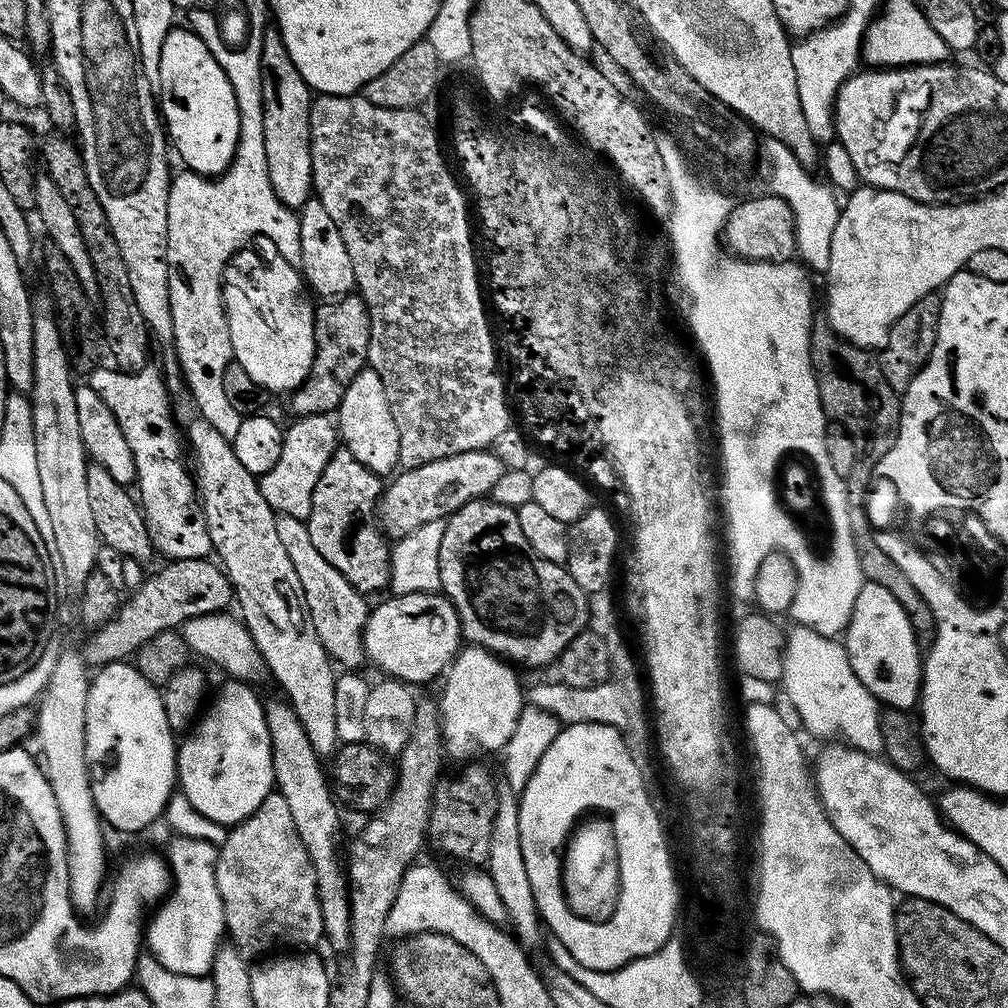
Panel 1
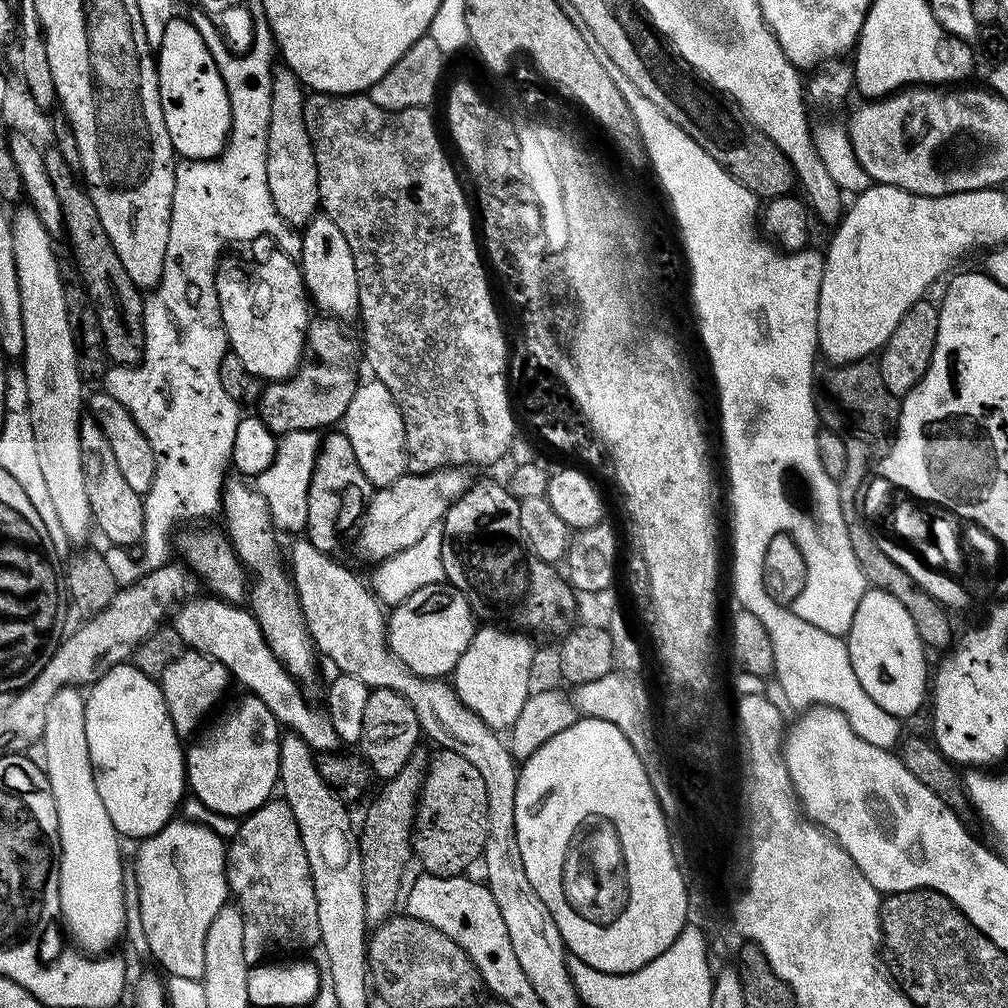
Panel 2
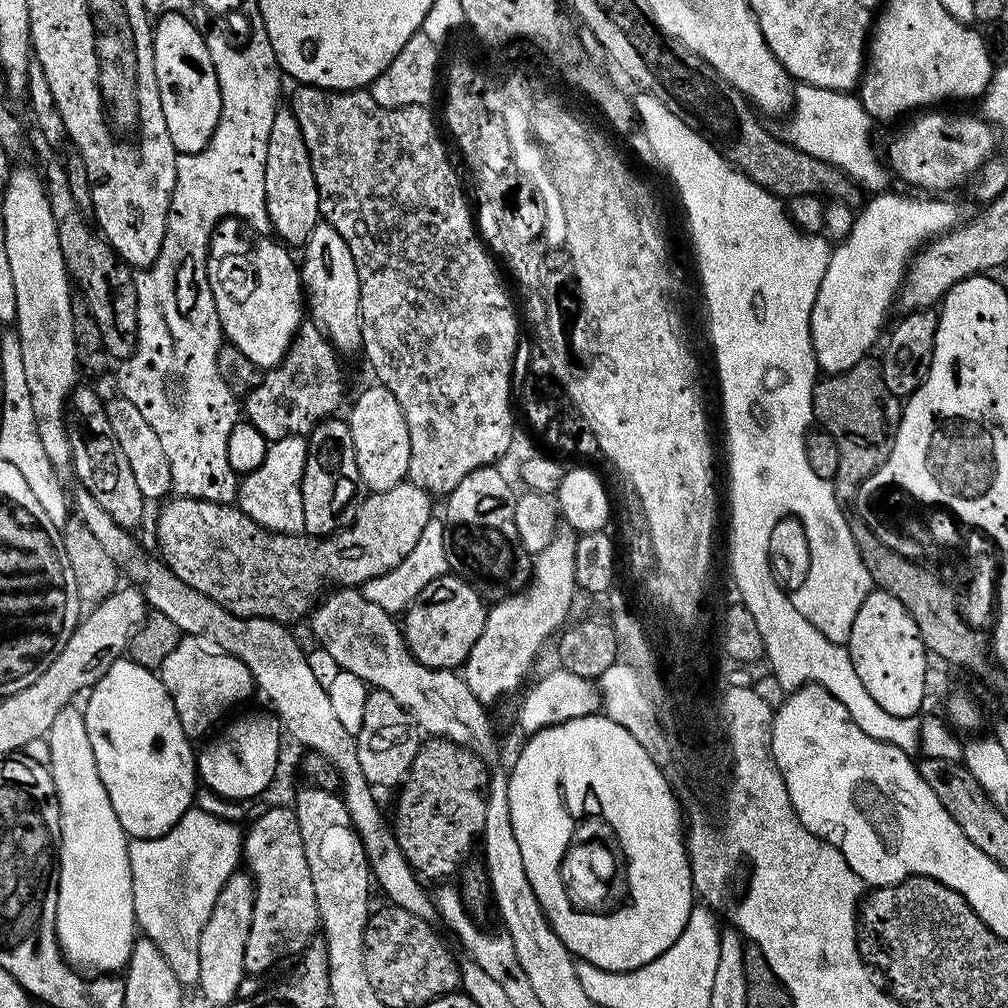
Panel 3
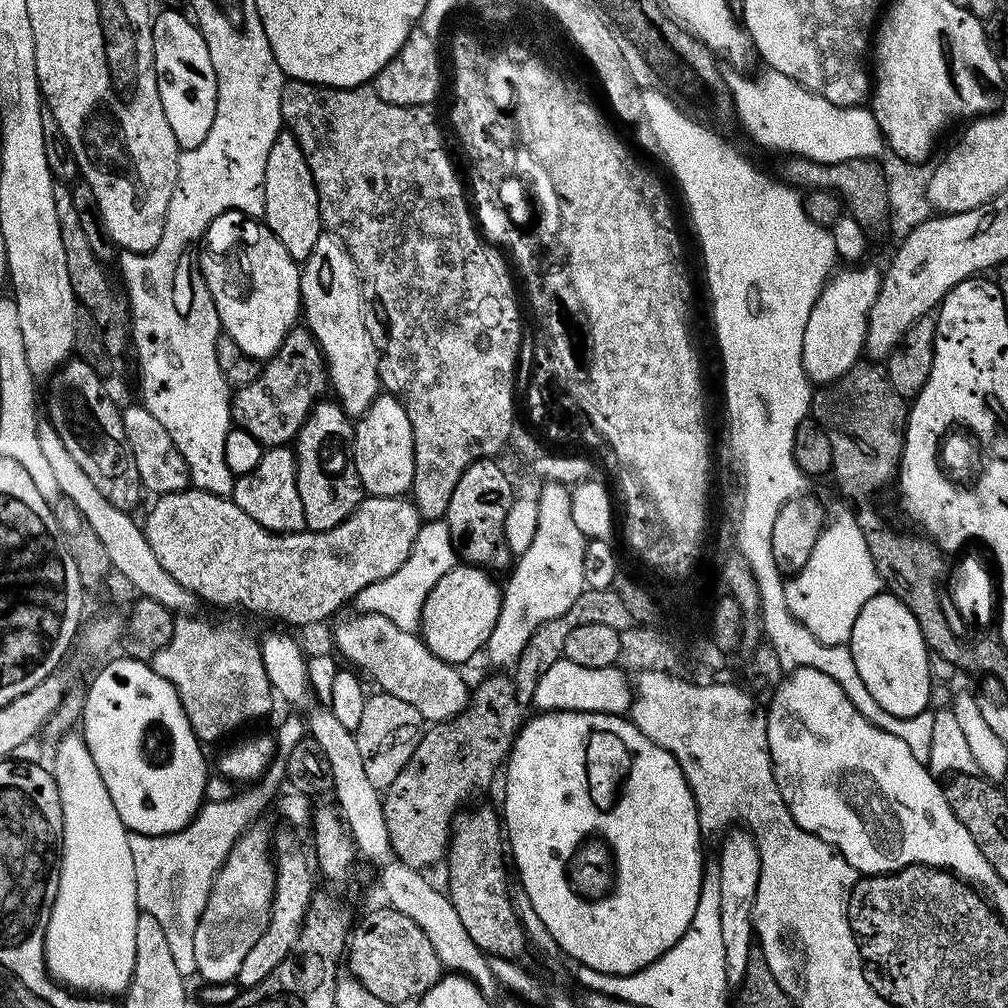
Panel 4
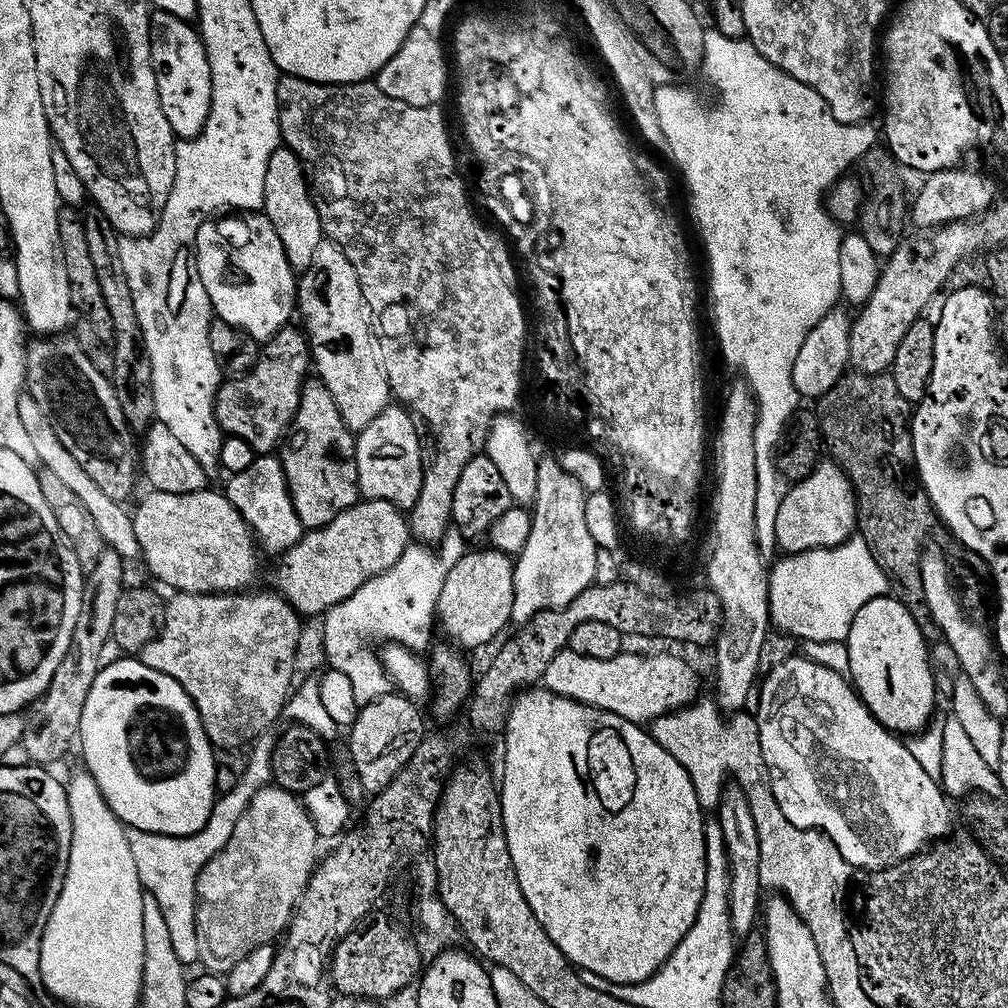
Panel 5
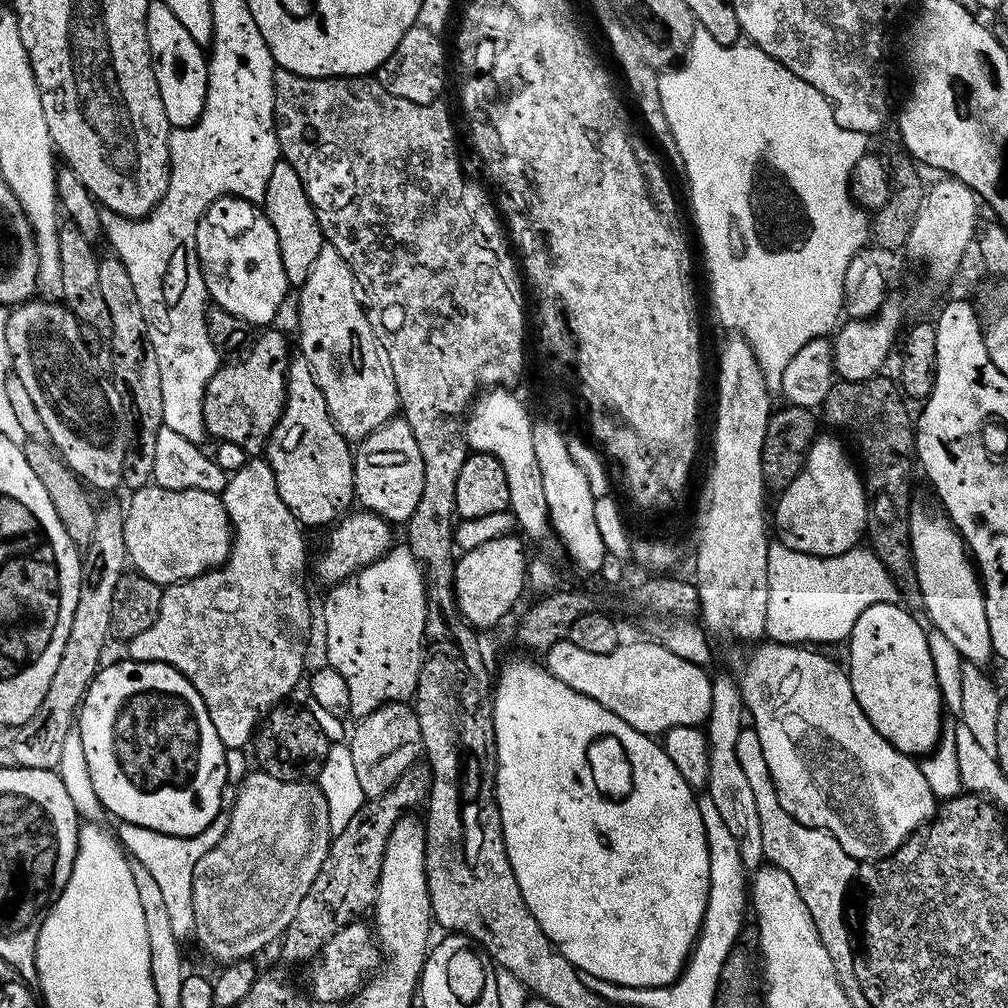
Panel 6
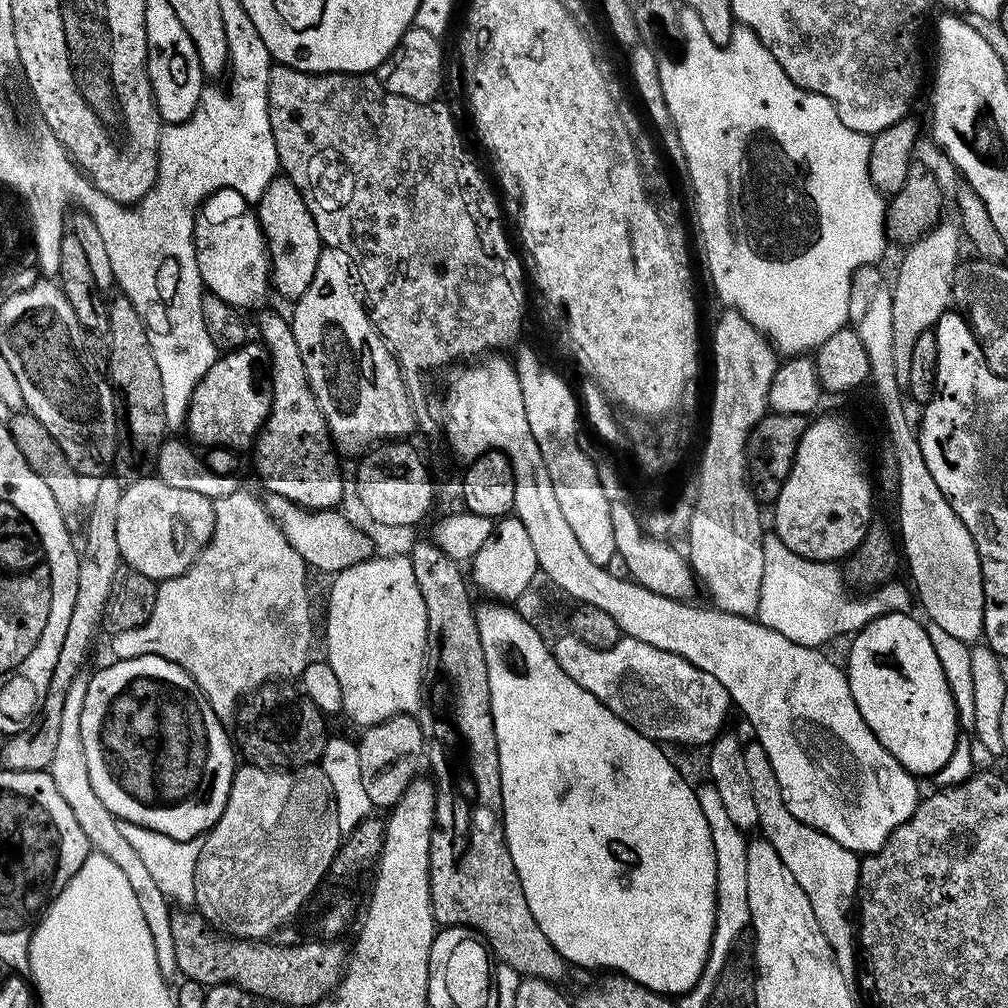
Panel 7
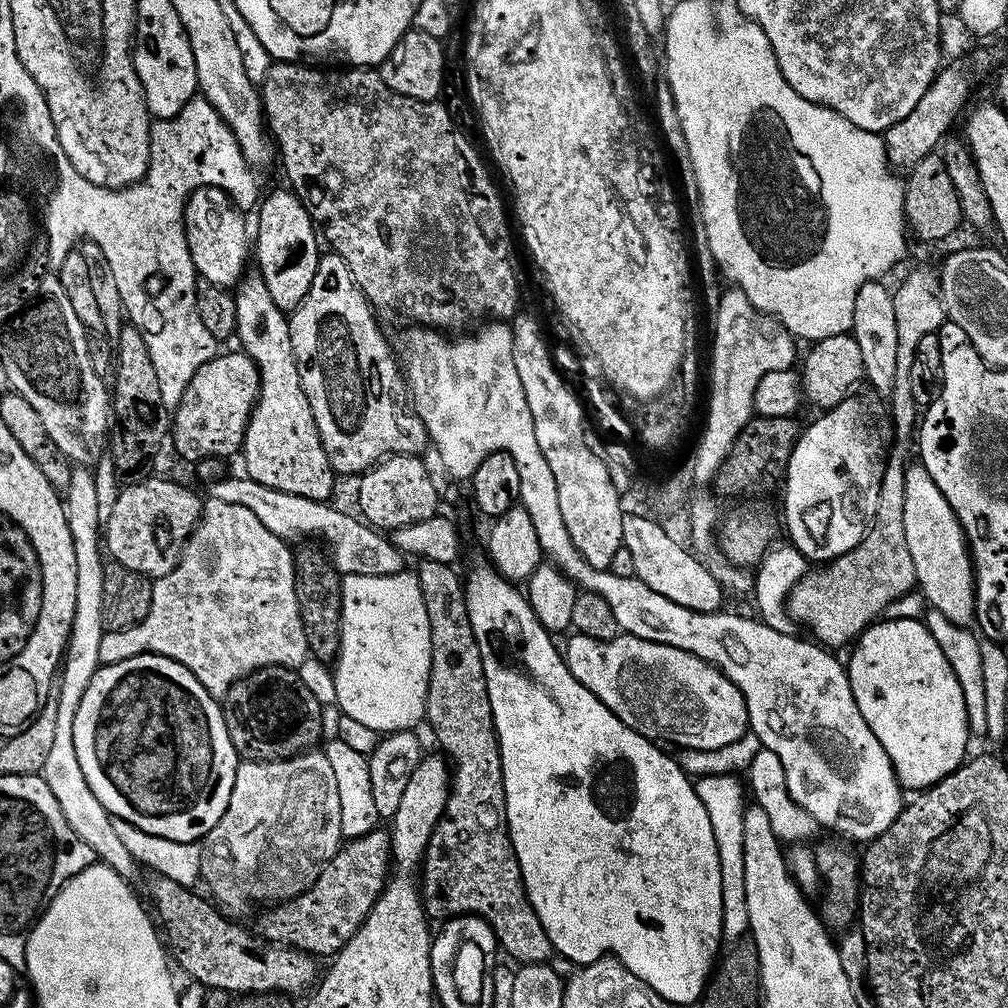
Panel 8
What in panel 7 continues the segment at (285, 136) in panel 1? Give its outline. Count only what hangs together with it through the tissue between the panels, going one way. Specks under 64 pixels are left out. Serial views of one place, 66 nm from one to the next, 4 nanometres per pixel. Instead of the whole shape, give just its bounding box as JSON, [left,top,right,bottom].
[254,174,322,302]

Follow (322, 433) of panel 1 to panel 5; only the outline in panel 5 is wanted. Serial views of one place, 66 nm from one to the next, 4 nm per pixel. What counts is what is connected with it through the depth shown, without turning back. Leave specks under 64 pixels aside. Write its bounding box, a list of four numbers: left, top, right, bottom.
[226,454,305,554]

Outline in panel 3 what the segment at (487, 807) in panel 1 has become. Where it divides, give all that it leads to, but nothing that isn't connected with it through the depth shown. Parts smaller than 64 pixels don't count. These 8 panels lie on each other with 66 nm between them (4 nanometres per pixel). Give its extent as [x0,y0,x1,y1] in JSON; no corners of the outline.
[394,738,489,881]

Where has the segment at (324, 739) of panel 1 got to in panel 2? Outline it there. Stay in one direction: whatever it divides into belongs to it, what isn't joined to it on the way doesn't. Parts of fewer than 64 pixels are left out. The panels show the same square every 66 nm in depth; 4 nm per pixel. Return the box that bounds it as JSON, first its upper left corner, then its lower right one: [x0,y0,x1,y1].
[222,479,318,681]

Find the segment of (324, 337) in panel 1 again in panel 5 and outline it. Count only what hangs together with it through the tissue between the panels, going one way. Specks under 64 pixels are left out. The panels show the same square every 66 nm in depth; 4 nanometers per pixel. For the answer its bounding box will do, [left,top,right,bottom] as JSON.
[214,326,313,454]

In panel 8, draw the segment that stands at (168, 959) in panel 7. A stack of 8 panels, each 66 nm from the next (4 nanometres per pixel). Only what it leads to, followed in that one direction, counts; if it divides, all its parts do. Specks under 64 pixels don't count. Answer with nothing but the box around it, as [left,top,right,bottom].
[42,467,142,882]

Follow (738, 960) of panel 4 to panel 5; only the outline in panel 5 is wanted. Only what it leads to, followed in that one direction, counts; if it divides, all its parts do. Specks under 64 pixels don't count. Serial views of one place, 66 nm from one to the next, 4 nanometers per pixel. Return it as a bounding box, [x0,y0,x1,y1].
[718,782,762,938]

